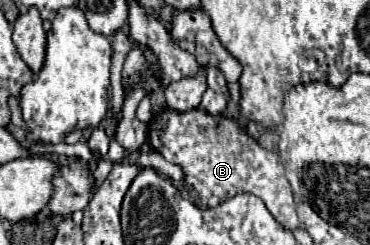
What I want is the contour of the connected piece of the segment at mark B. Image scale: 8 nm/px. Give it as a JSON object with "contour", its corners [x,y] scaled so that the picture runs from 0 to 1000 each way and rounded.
{"contour":[[[443,445],[405,494],[400,518],[405,592],[459,665],[476,665],[503,706],[503,747],[519,755],[546,837],[578,845],[643,788],[681,788],[703,804],[724,861],[773,935],[800,935],[811,918],[784,747],[768,714],[768,673],[746,624],[708,608],[676,551],[665,551],[638,494],[605,469],[568,469],[541,445],[481,461]]]}

